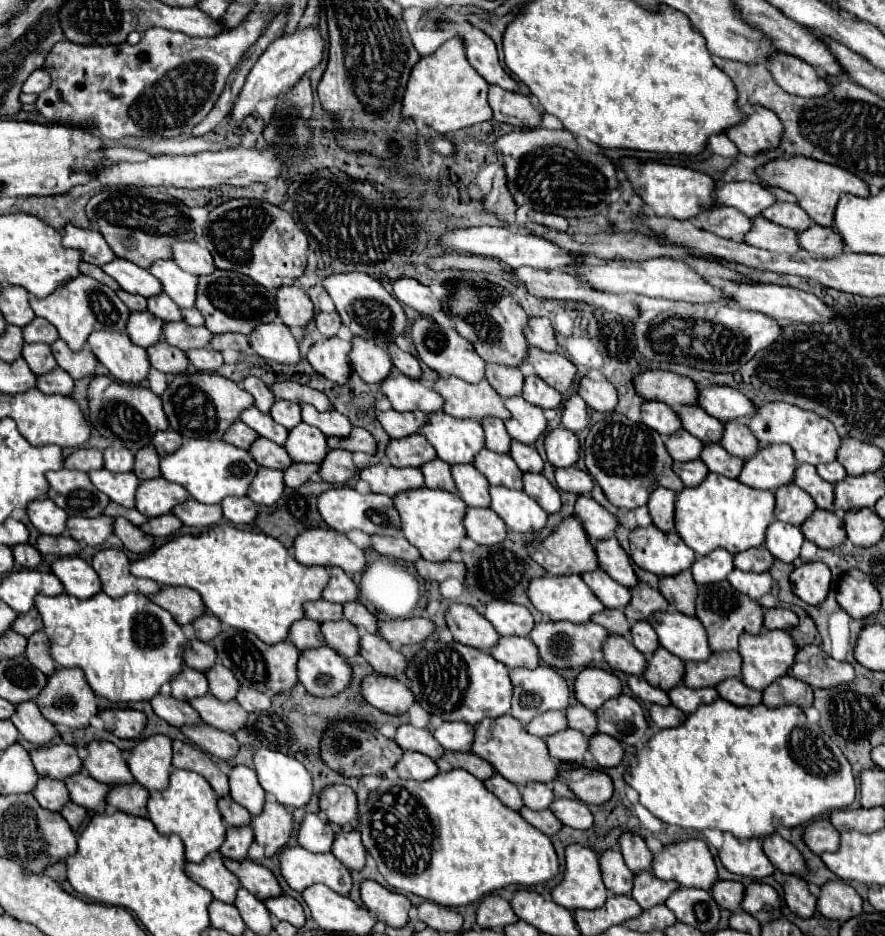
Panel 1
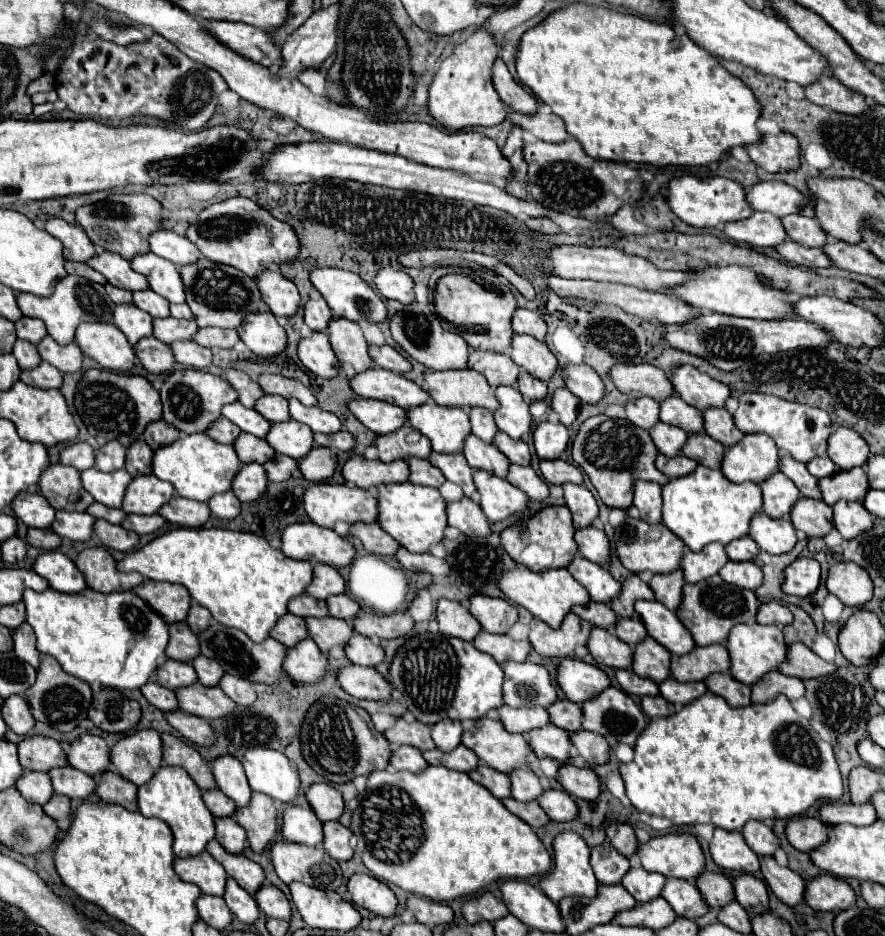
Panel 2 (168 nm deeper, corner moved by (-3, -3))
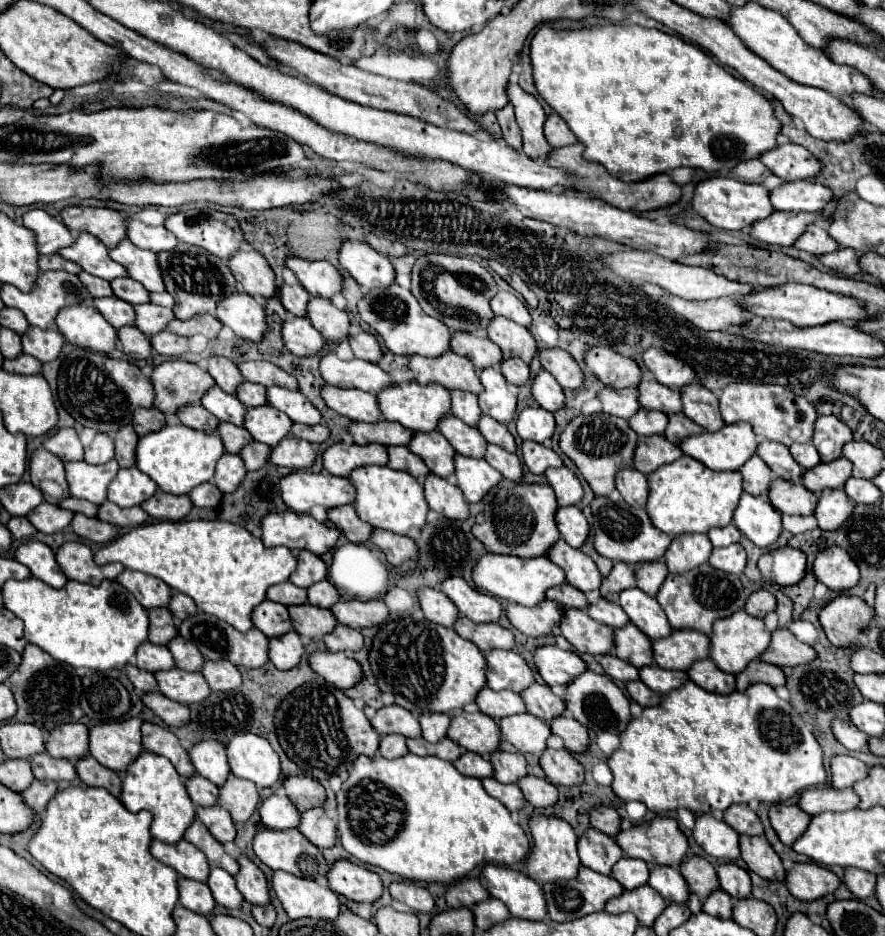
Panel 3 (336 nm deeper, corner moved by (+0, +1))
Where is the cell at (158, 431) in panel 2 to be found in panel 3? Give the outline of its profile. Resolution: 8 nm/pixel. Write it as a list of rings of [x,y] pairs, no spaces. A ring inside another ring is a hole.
[[[155,407],[137,409],[137,413],[133,415],[133,427],[139,433],[139,437],[143,437],[147,433],[155,433],[157,429],[165,427],[165,415]]]

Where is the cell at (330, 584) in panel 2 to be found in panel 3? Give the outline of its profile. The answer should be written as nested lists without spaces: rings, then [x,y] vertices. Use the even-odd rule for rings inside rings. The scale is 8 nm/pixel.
[[[299,551],[297,555],[297,571],[293,573],[293,577],[289,577],[291,583],[295,583],[297,587],[311,587],[313,583],[319,583],[323,579],[327,579],[327,567],[323,563],[323,559],[315,553],[309,551]]]

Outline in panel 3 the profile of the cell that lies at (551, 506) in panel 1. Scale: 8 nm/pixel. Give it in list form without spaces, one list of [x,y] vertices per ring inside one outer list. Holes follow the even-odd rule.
[[[489,445],[485,461],[495,467],[505,479],[511,479],[515,483],[523,481],[523,463],[515,453],[507,453],[497,445]]]

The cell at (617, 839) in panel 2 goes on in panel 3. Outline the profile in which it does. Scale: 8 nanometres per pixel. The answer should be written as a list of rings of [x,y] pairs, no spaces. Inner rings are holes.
[[[599,807],[591,811],[591,827],[609,837],[615,837],[621,831],[621,817],[611,807]]]

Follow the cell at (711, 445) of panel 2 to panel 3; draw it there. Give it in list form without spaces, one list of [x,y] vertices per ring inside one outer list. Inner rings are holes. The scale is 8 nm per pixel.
[[[683,413],[677,415],[669,415],[669,427],[665,431],[665,437],[673,443],[673,445],[681,445],[687,437],[691,435],[701,435],[705,433],[705,429],[697,427],[693,421],[689,421],[689,417],[685,417]]]

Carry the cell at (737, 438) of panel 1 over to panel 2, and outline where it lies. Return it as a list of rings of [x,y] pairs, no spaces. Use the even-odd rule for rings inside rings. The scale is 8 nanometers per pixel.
[[[724,407],[704,409],[702,417],[704,417],[704,431],[712,439],[720,441],[724,447],[734,445],[744,437],[744,433],[740,429],[736,429],[736,425],[732,421],[732,415]]]

